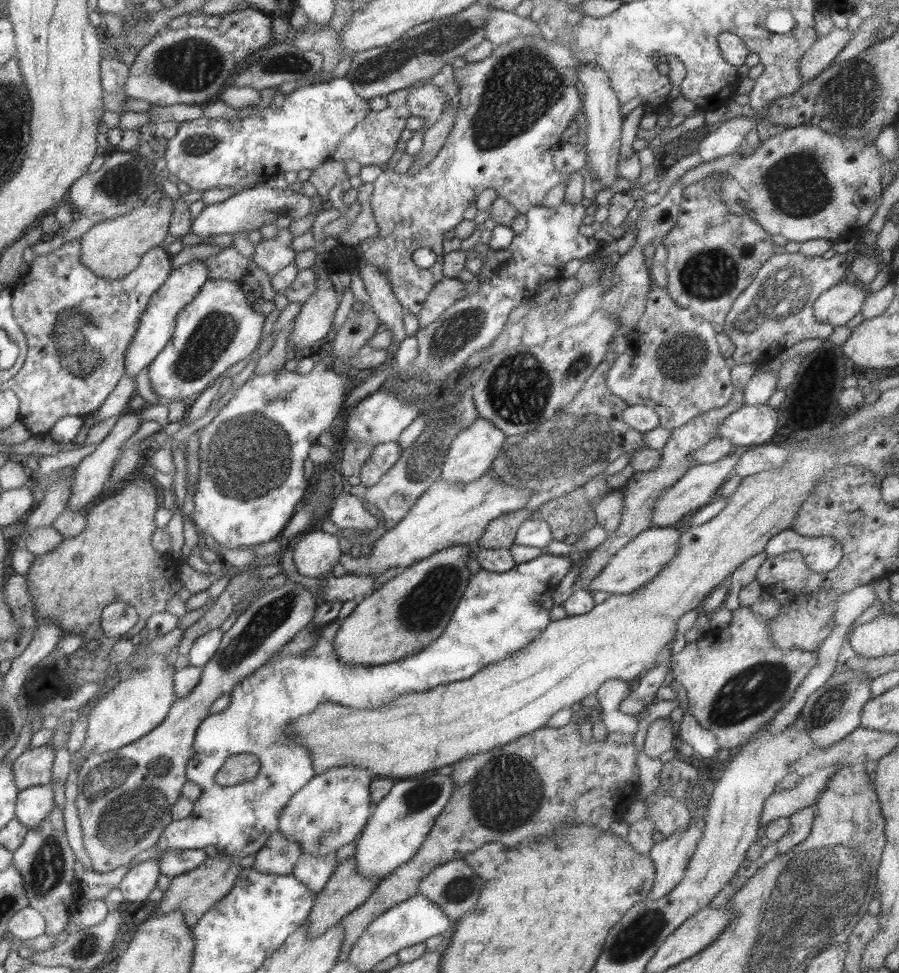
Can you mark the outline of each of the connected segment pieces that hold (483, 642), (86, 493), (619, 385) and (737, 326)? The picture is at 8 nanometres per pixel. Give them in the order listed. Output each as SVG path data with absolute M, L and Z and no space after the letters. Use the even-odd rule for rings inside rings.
M541 553L531 560L515 563L511 570L501 573L480 568L470 575L467 586L443 632L419 652L393 662L367 666L346 665L340 661L332 643L340 625L337 618L320 628L316 641L306 651L268 659L264 665L256 668L249 676L245 676L242 681L233 686L226 708L216 714L208 714L197 726L192 745L193 755L187 761L185 771L187 780L197 784L202 794L197 798L197 802L193 802L189 816L172 820L165 826L156 842L157 851L153 853L152 860L159 862L159 858L167 849L202 849L209 844L222 855L231 855L233 858L255 855L265 844L266 838L278 830L278 816L281 809L287 805L287 801L316 775L311 766L309 750L305 745L299 744L293 736L287 734L289 723L293 723L303 714L313 712L321 702L337 702L357 710L377 708L407 691L428 691L433 687L446 685L448 682L465 680L484 666L489 666L517 652L527 646L549 624L549 610L554 605L550 592L558 586L559 581L572 565L568 555ZM241 753L257 756L259 760L257 774L251 780L239 782L234 786L215 784L215 773L219 771L225 760L233 754Z
M144 406L137 410L126 411L121 414L107 436L97 444L96 449L89 455L84 456L77 463L77 466L74 466L72 483L69 485L69 496L66 504L67 510L82 513L83 508L85 508L87 504L95 502L95 498L101 494L104 484L108 479L108 474L111 472L113 463L115 459L117 459L119 447L137 430L142 422L142 420L140 420L141 409L144 409Z
M652 287L649 290L641 319L633 325L633 329L624 334L627 336L628 346L609 367L605 386L611 394L628 405L643 405L653 409L658 414L661 426L673 430L698 414L725 406L731 399L734 388L729 378L730 368L725 366L725 358L718 350L716 331L703 318L679 307L664 289Z
M785 252L784 254L773 254L759 269L755 274L753 281L747 286L741 294L737 296L732 302L731 309L727 312L724 326L722 332L727 335L727 338L731 340L735 350L732 352L732 360L734 364L755 364L762 365L769 363L772 359L774 359L778 354L781 354L784 350L793 346L793 344L797 344L797 342L801 342L801 340L805 340L805 338L827 338L831 334L831 328L825 324L819 324L815 321L815 317L813 317L813 305L812 302L817 299L817 296L824 292L825 290L829 290L833 286L836 286L838 283L841 283L848 273L849 262L847 257L843 254L835 253L832 258L827 258L824 260L821 257L813 257L813 256L805 256L805 254L799 254L799 252L793 252L793 254L788 254Z

